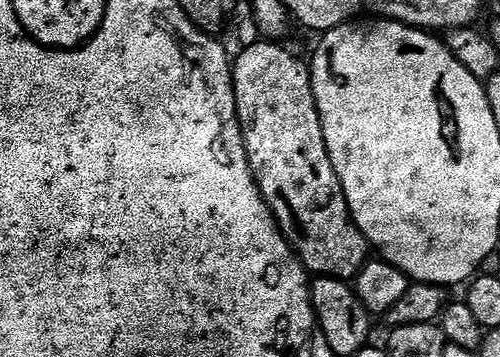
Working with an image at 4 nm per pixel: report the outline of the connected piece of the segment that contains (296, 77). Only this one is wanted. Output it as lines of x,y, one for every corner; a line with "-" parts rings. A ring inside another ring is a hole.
259,42
243,49
239,53
241,56
237,60
235,57
232,64
236,117
240,119
248,165
276,225
305,269
316,276
333,276
352,282
370,259
370,245
362,230
352,221
346,194
332,165
314,98
309,65
305,61
303,64
294,53
287,52
284,46
280,42

